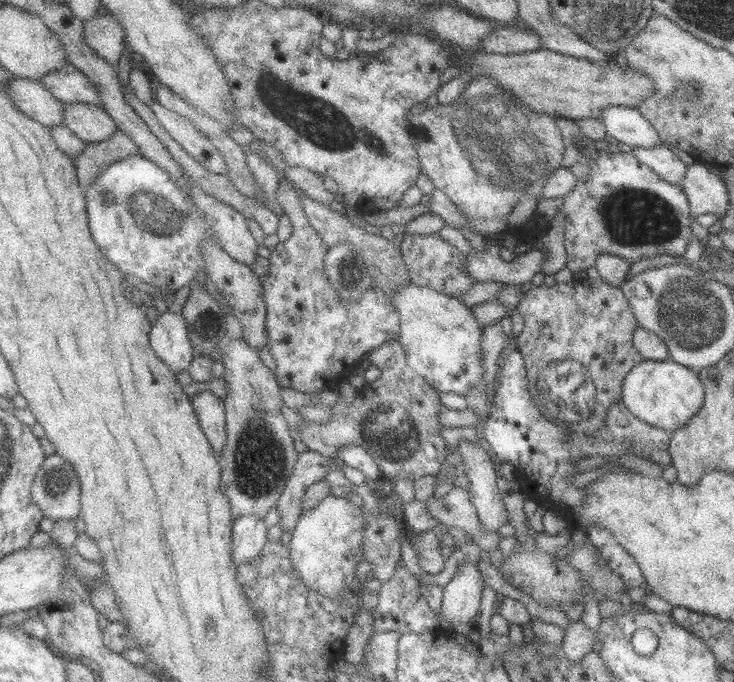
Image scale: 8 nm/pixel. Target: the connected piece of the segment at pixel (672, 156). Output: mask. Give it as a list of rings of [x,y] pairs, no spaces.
[[[660,143],[654,148],[634,147],[633,155],[646,163],[662,180],[681,184],[682,177],[686,175],[688,166],[665,143]]]

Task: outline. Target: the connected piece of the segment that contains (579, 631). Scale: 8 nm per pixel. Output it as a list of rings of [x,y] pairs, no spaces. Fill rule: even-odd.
[[[582,620],[570,622],[561,644],[566,658],[570,658],[571,662],[579,662],[583,656],[594,651],[595,636],[594,631]]]

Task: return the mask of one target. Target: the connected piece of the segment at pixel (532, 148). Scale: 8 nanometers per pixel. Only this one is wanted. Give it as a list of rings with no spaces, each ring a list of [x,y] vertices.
[[[486,76],[468,80],[456,100],[448,104],[439,102],[432,108],[414,113],[410,123],[416,132],[416,148],[422,169],[430,176],[435,188],[446,192],[458,212],[463,211],[474,219],[503,220],[524,194],[534,195],[539,202],[542,201],[542,187],[564,158],[562,131],[556,125],[556,119],[540,110],[528,108],[510,90],[500,88],[494,78]]]

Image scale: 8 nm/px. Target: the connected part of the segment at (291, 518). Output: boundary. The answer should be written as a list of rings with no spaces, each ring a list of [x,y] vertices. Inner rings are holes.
[[[309,449],[301,453],[295,473],[290,477],[287,489],[277,504],[283,530],[294,532],[298,527],[304,514],[304,497],[308,489],[326,480],[333,469],[343,469],[345,465],[345,460],[340,456],[329,457]]]

